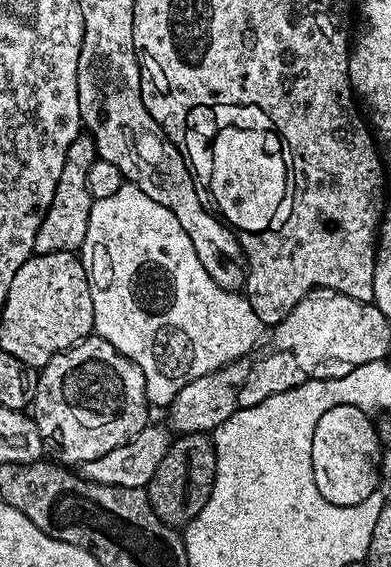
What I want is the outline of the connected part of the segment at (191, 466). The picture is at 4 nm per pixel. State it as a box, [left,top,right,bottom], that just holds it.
[146,433,216,527]

